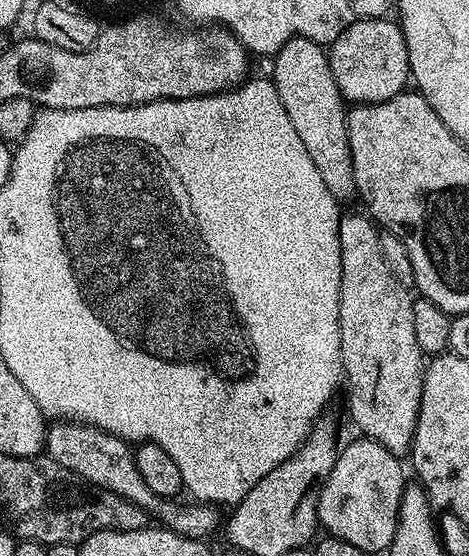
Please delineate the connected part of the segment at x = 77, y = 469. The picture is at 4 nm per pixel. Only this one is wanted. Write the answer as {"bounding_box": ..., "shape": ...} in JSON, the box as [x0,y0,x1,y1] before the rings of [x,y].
{"bounding_box":[45,422,219,540],"shape":[[[54,422],[46,429],[45,455],[64,466],[70,473],[87,485],[103,488],[112,494],[120,494],[128,502],[140,506],[151,517],[154,516],[159,525],[170,531],[187,536],[193,540],[206,540],[214,531],[219,531],[219,509],[213,504],[190,502],[187,508],[181,508],[174,498],[157,496],[148,490],[140,470],[136,470],[134,448],[118,436],[100,430],[94,424],[79,424],[77,422]]]}

